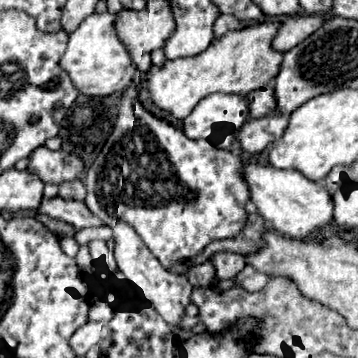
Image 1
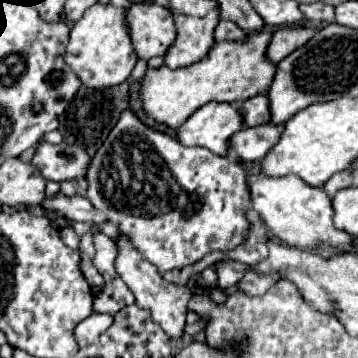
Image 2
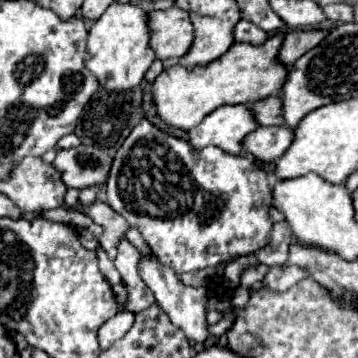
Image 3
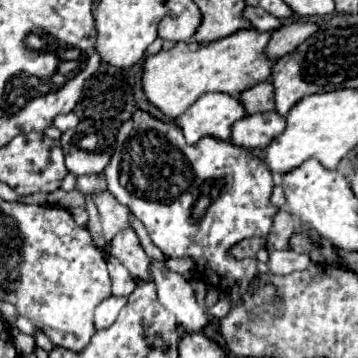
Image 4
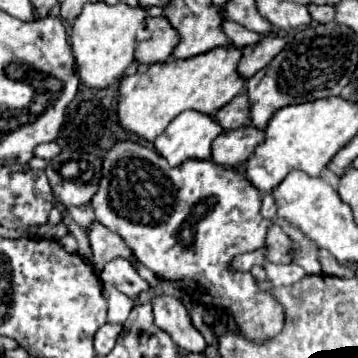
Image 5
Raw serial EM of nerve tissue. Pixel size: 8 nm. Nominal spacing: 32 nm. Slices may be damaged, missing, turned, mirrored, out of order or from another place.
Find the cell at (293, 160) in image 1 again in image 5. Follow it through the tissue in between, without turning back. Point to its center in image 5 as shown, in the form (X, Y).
(304, 137)

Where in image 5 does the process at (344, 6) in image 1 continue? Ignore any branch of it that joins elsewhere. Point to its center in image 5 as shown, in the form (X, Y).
(353, 14)

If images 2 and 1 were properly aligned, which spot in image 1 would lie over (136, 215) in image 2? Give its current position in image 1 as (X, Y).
(137, 208)

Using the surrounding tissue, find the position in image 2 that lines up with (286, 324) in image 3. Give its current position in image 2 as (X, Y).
(265, 324)

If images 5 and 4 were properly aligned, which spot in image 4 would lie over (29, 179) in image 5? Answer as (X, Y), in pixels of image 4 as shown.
(44, 148)

